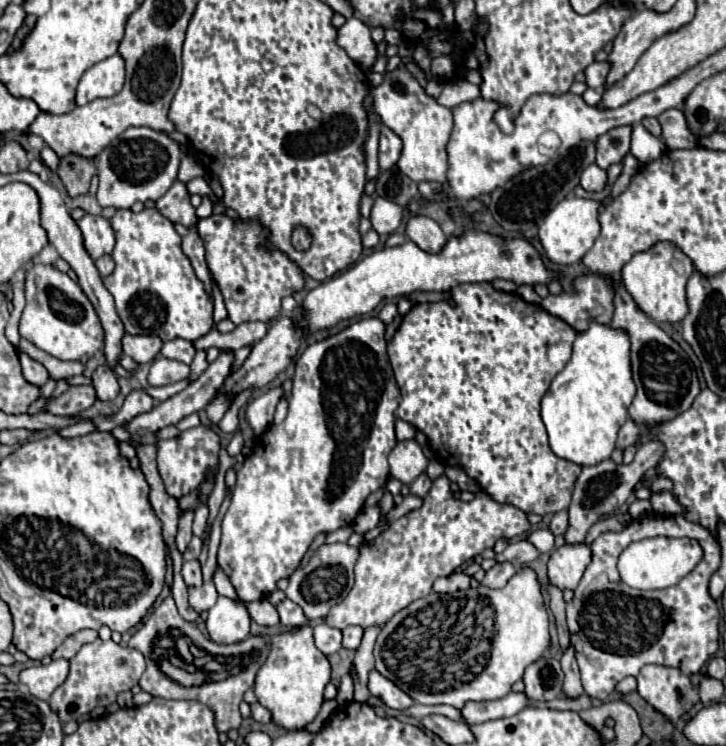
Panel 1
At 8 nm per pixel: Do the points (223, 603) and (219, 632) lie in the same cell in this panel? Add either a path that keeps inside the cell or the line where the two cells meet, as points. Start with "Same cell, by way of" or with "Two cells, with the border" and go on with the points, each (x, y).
Same cell, by way of (226, 619)

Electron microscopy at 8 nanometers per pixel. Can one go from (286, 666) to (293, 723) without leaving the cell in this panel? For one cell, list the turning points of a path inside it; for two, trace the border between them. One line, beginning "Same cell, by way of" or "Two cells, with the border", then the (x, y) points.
Same cell, by way of (292, 694)

